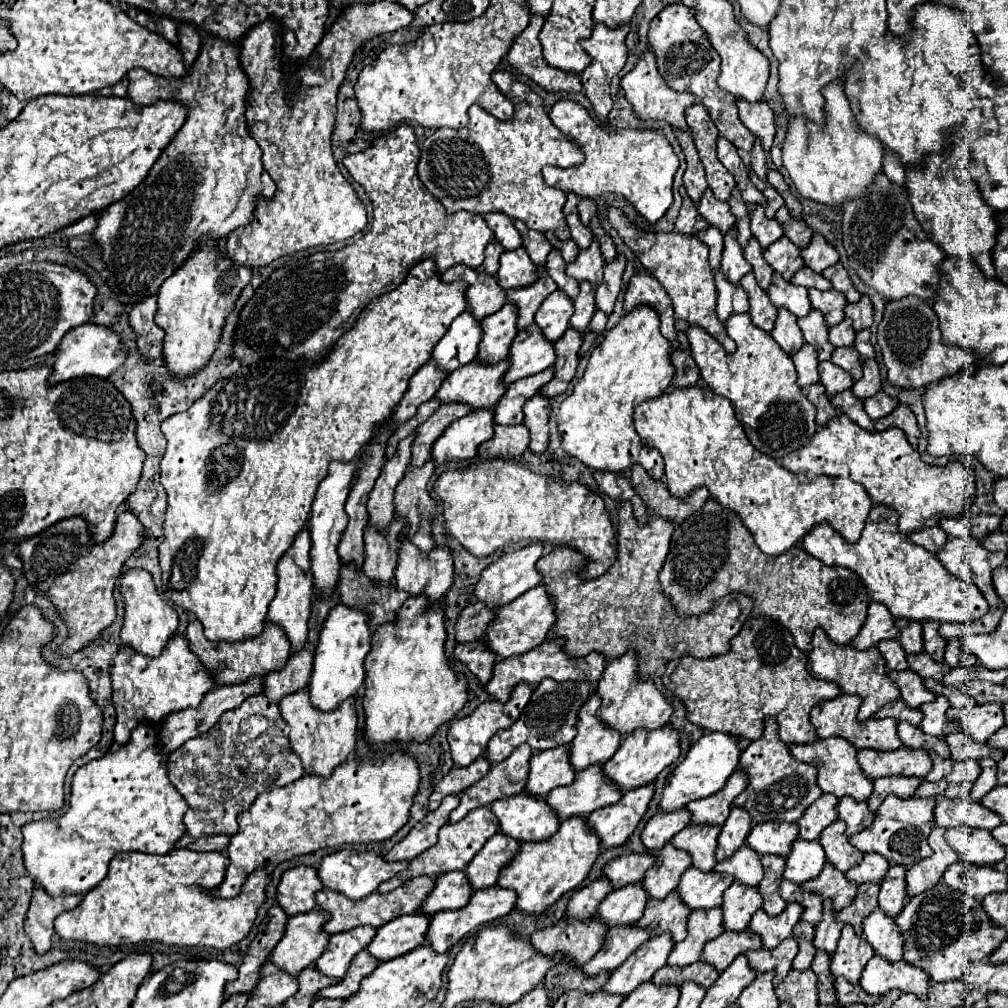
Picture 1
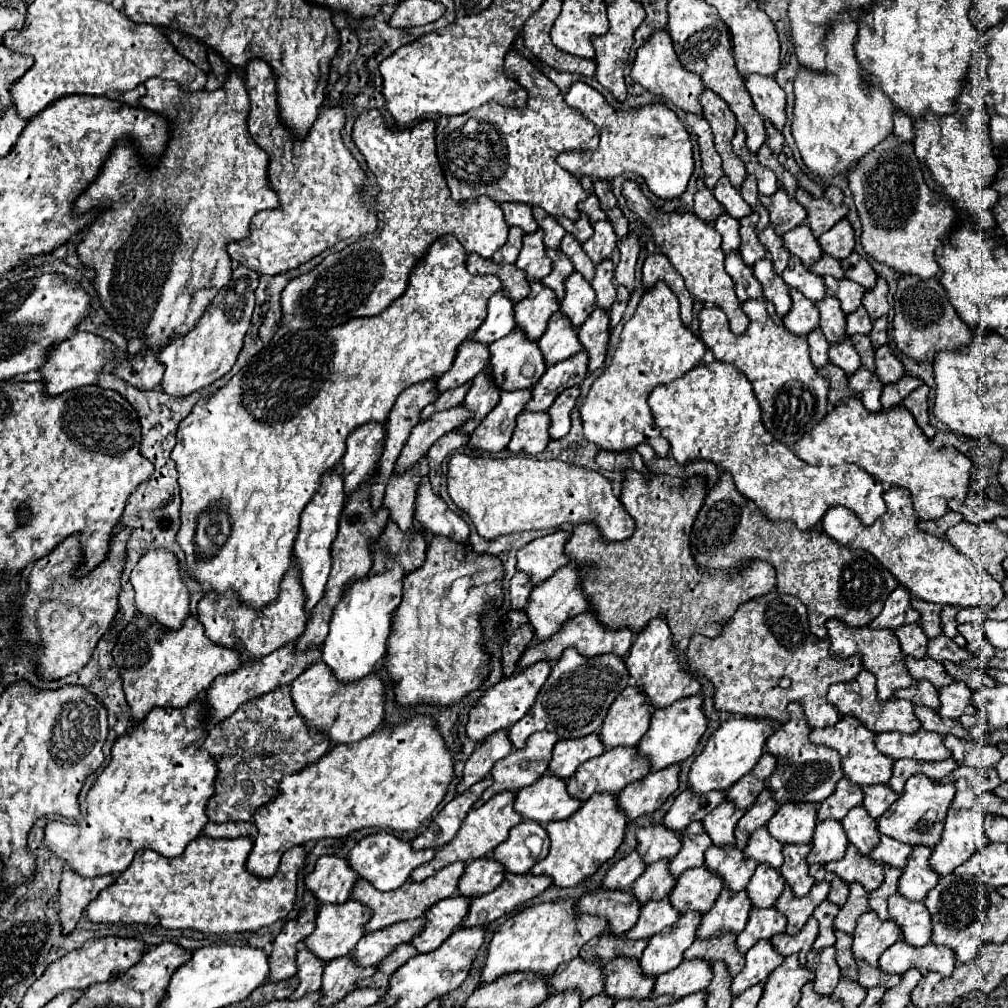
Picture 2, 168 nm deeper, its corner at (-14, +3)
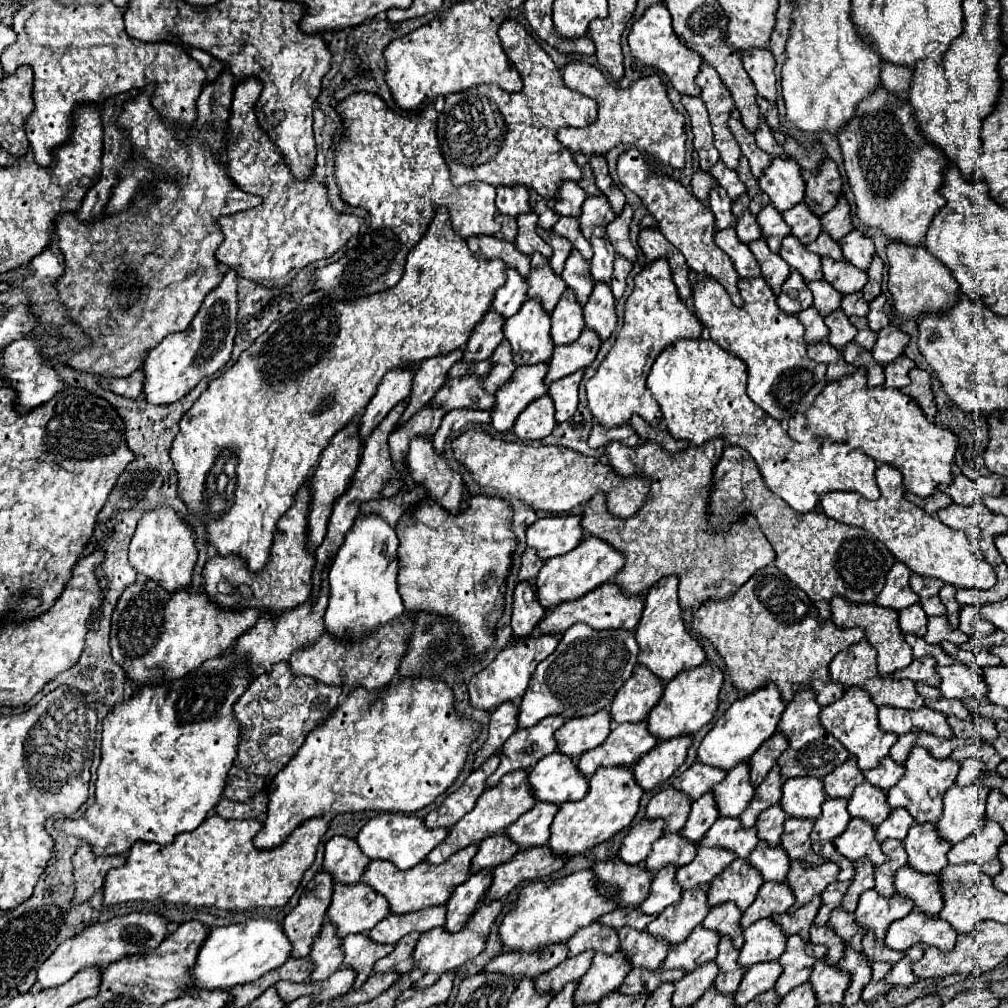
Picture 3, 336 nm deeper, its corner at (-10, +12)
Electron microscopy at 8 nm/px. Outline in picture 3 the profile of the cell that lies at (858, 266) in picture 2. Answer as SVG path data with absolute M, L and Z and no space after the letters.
M852 230L850 234L846 234L840 240L840 248L844 258L854 264L860 270L868 270L872 264L872 256L874 256L874 242L870 238L866 238L862 232Z

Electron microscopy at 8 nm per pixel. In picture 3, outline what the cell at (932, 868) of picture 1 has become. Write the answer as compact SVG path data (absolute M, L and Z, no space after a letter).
M972 784L966 788L952 786L944 794L942 820L936 824L938 836L948 844L958 844L984 824L986 796L988 788L984 784Z

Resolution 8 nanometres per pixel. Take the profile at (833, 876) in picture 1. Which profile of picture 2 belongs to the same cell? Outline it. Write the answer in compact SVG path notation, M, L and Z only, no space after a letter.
M848 845L848 851L842 859L832 861L826 865L828 871L836 873L846 883L860 881L866 891L874 891L884 881L884 865L880 861L874 861L872 857L862 857L854 845Z

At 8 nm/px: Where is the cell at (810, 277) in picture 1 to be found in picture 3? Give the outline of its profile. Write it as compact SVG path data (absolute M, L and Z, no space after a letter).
M822 232L818 236L818 240L814 240L812 244L808 244L808 250L814 252L814 254L818 254L818 256L830 256L832 260L844 260L838 242L834 242L826 232Z

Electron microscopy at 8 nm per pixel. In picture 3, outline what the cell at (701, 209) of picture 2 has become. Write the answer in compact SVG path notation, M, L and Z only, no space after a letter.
M698 170L694 176L692 176L692 192L694 196L700 200L700 202L706 202L708 200L708 194L712 188L716 188L716 180L712 176L708 176L708 172L702 172Z

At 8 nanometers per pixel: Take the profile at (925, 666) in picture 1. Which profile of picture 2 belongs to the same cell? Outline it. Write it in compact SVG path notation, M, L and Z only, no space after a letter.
M938 635L938 637L930 639L930 643L928 643L928 657L932 657L934 661L960 663L964 659L970 659L970 653L968 653L968 649L958 647L950 637Z

